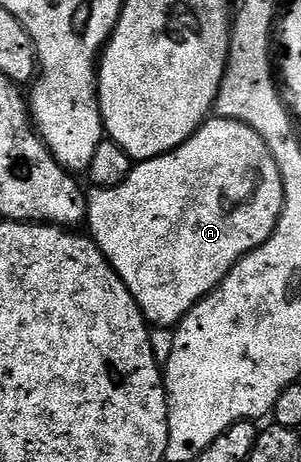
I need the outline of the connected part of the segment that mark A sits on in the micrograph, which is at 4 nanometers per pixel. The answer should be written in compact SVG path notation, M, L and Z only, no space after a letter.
M211 117L195 130L193 137L189 137L189 141L185 141L177 149L152 159L136 162L132 166L129 177L125 177L125 181L121 181L121 185L94 188L87 195L85 227L88 227L86 230L89 232L90 238L94 239L95 244L101 249L101 253L109 261L111 268L119 274L121 281L137 301L137 305L143 311L143 318L147 320L148 324L155 326L156 323L159 327L171 329L187 316L189 309L193 309L193 305L200 303L235 268L241 257L245 257L251 251L256 251L265 241L269 241L283 212L284 197L285 189L281 181L279 166L263 138L241 121Z

